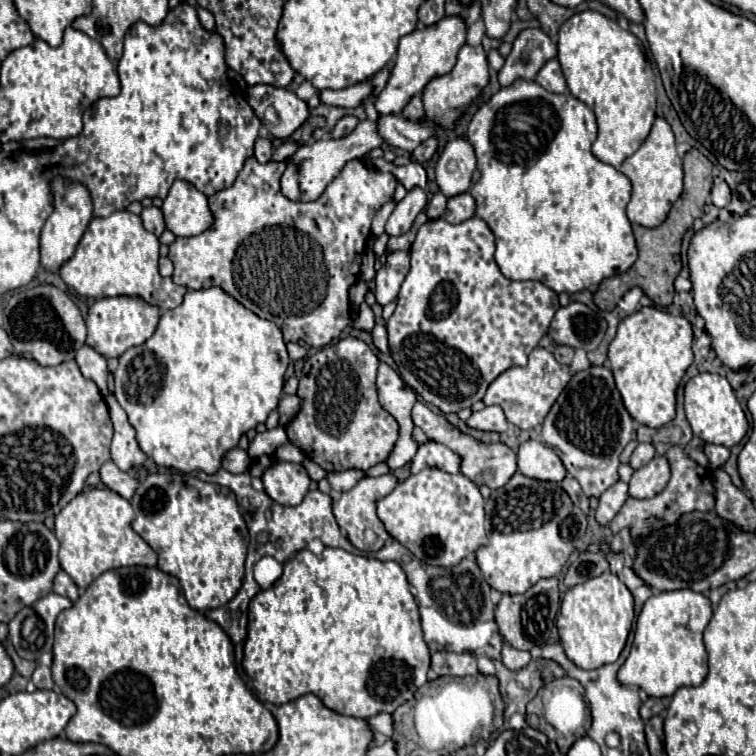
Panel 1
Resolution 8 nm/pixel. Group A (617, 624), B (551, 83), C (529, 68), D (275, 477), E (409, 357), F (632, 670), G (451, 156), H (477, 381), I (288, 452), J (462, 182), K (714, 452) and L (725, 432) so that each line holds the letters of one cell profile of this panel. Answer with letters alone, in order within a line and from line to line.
A
B
C
D
E H
F
G J
I
K
L

